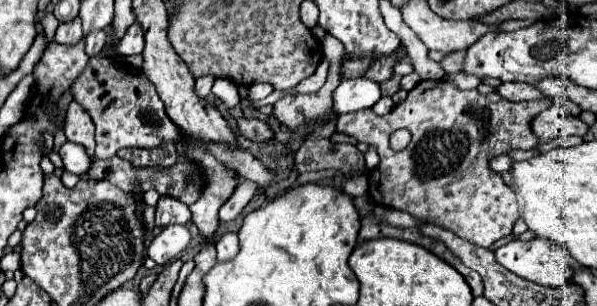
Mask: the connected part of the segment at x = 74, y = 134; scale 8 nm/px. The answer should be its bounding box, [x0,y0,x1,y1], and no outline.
[64,101,94,157]

